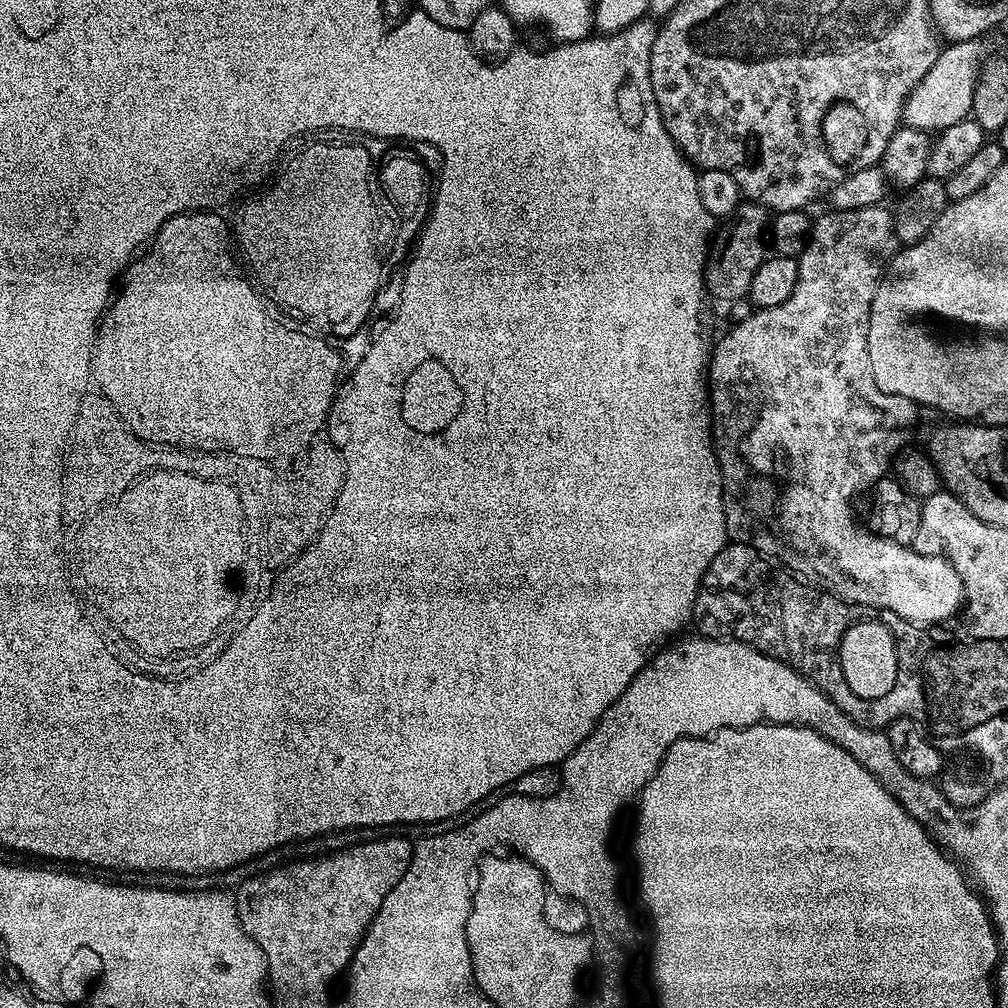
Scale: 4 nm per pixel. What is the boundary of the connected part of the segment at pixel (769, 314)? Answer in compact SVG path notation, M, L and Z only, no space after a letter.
M875 204L865 208L854 210L828 210L825 216L815 217L812 231L808 233L808 245L800 253L796 265L798 266L798 286L794 286L794 294L782 302L782 306L762 308L756 310L752 317L742 321L741 324L733 323L731 329L724 337L715 341L712 355L708 361L708 402L712 409L712 443L716 446L716 457L719 462L720 475L724 479L724 495L727 497L724 505L726 514L726 526L729 537L737 544L749 544L759 552L761 556L775 562L781 569L787 570L797 577L803 578L813 586L819 586L826 592L839 596L843 601L850 598L850 580L858 580L856 586L860 593L856 600L865 604L868 608L874 608L883 604L888 612L901 616L901 621L917 626L938 626L938 618L942 618L942 608L934 610L928 608L932 604L924 604L928 594L922 594L922 604L910 604L902 602L902 592L894 586L888 586L890 568L948 568L951 563L942 556L927 556L918 554L910 546L904 548L899 539L877 534L875 531L867 532L856 525L852 517L852 499L859 492L864 492L868 487L879 485L885 479L888 467L893 467L894 461L900 453L905 451L908 439L912 436L912 427L916 424L917 405L911 400L886 394L878 390L878 382L874 382L874 370L870 370L870 350L868 349L868 323L870 322L870 306L874 302L876 288L880 285L880 278L884 275L888 261L898 251L896 239L896 222L893 213L887 212L887 207Z

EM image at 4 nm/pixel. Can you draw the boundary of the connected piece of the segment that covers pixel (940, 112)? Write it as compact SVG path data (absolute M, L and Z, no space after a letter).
M979 39L957 40L941 51L934 66L930 66L926 78L922 78L922 82L918 82L918 86L914 86L914 90L908 95L902 117L907 127L939 134L954 126L954 122L969 119L974 102L974 86L977 76L980 75L982 57L985 55L980 43Z

